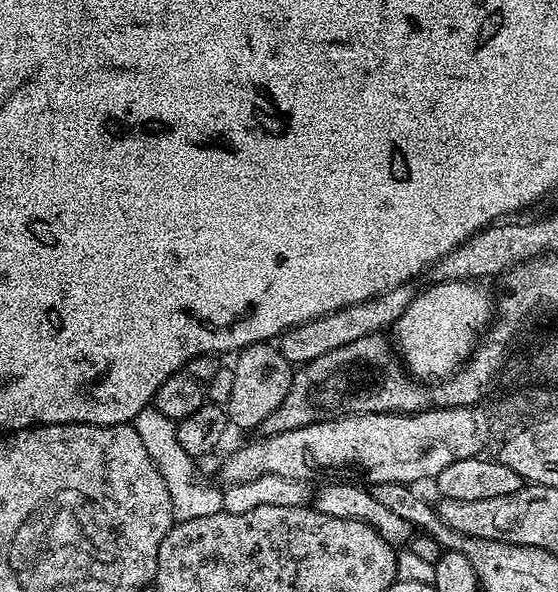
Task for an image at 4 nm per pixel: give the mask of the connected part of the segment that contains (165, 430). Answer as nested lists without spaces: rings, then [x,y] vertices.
[[[154,406],[147,407],[135,417],[133,423],[135,431],[141,438],[145,450],[150,458],[157,464],[158,471],[161,472],[169,488],[169,496],[173,503],[173,514],[175,520],[188,522],[191,519],[201,519],[203,516],[215,515],[224,509],[224,493],[222,489],[215,488],[209,484],[204,484],[199,480],[196,461],[187,454],[181,444],[177,441],[176,423]]]

